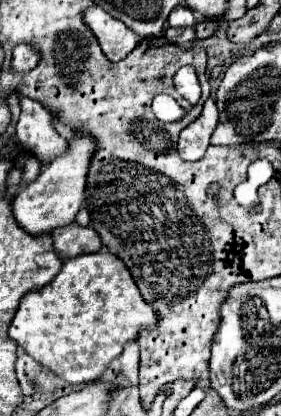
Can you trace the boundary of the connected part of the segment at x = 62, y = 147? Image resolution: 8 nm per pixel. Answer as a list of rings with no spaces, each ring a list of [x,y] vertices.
[[[20,96],[22,114],[18,120],[16,136],[24,150],[36,154],[42,164],[52,162],[68,150],[68,140],[54,128],[52,114],[36,100]]]

